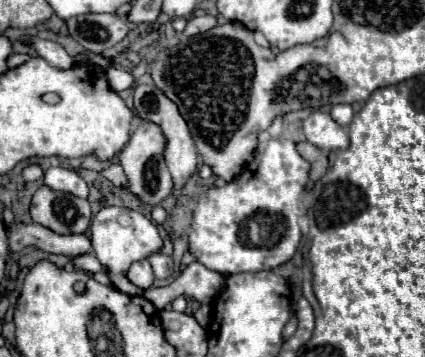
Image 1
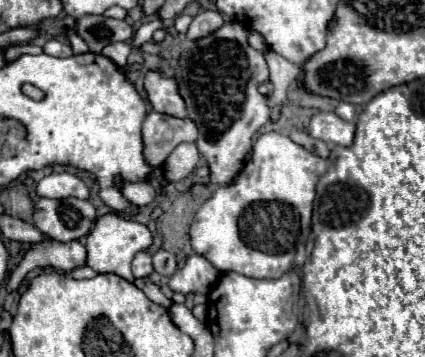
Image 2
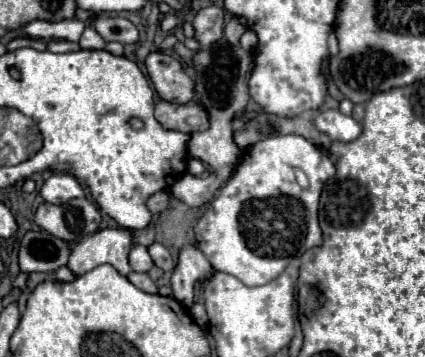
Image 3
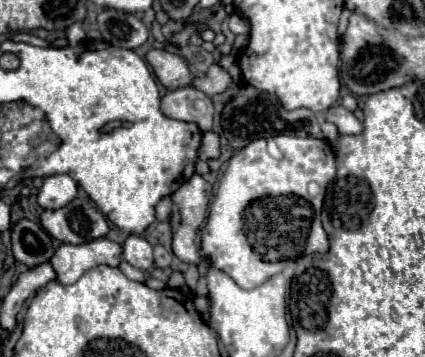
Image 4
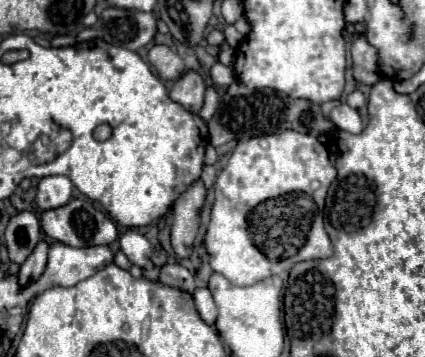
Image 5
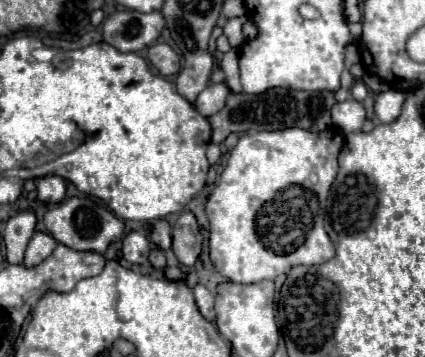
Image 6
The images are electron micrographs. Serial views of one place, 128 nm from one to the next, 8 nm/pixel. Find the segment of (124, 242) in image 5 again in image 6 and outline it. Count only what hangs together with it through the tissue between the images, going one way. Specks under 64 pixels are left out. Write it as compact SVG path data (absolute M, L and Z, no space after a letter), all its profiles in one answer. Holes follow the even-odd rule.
M128 232L122 240L122 256L132 264L142 264L148 258L148 240L140 232Z

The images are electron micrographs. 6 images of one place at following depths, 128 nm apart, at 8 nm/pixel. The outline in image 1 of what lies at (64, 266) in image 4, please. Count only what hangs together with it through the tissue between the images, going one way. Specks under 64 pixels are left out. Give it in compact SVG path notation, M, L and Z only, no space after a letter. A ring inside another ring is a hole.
M104 206L94 218L90 226L90 240L92 240L92 252L100 260L100 264L106 268L106 274L110 276L112 284L128 294L140 296L142 290L134 286L126 272L132 262L148 258L150 254L158 252L162 248L162 238L154 226L152 220L148 220L144 214L134 212L130 208L114 208L114 206Z

